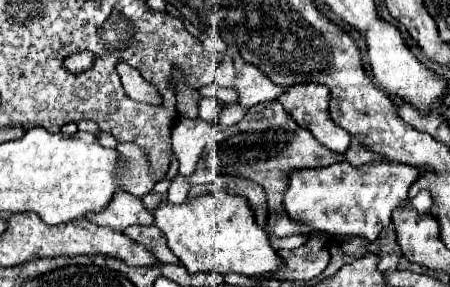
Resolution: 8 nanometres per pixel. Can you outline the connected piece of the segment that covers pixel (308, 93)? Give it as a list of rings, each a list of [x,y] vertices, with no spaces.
[[[316,82],[294,84],[278,96],[278,102],[292,116],[292,120],[296,120],[296,124],[312,132],[312,136],[328,150],[344,154],[350,146],[350,138],[348,132],[344,132],[330,120],[328,100],[330,90]]]

